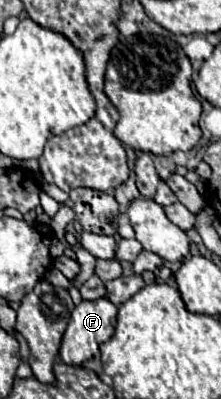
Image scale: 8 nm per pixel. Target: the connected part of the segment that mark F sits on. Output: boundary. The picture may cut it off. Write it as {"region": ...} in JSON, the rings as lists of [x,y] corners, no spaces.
{"region":[[[106,297],[96,299],[96,301],[82,301],[70,315],[70,323],[64,331],[62,337],[62,345],[60,345],[60,353],[58,357],[66,363],[66,365],[82,365],[88,359],[100,357],[100,343],[108,341],[114,335],[114,327],[116,327],[116,305],[110,303]]]}

